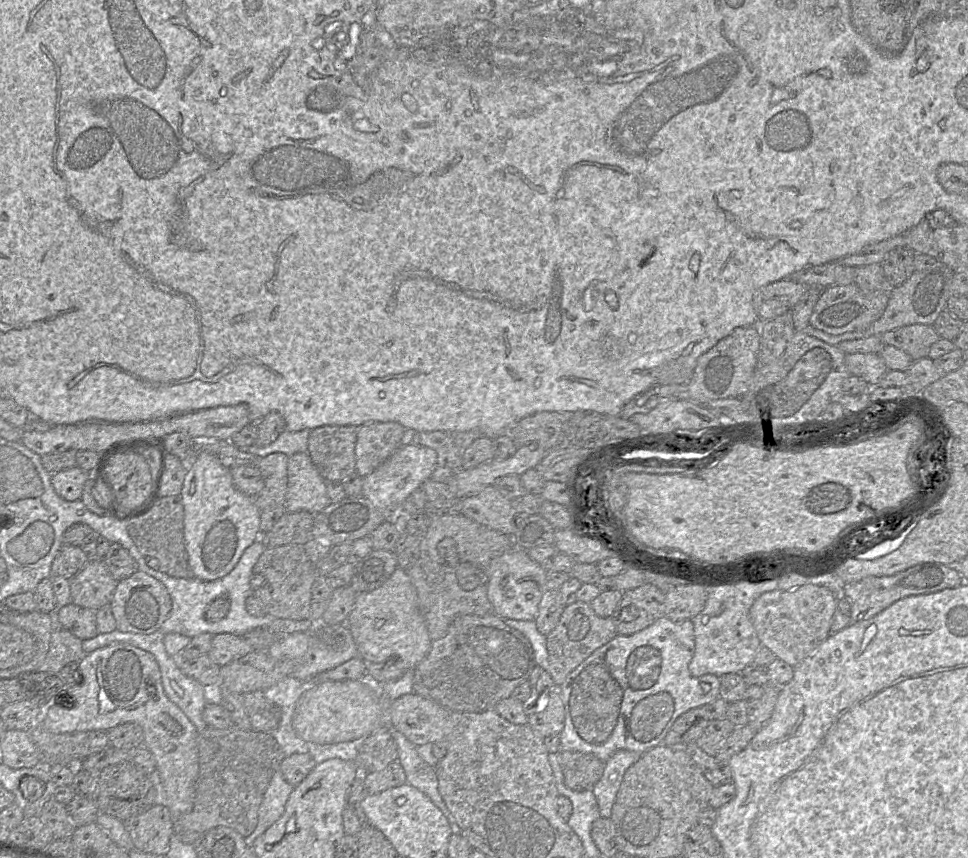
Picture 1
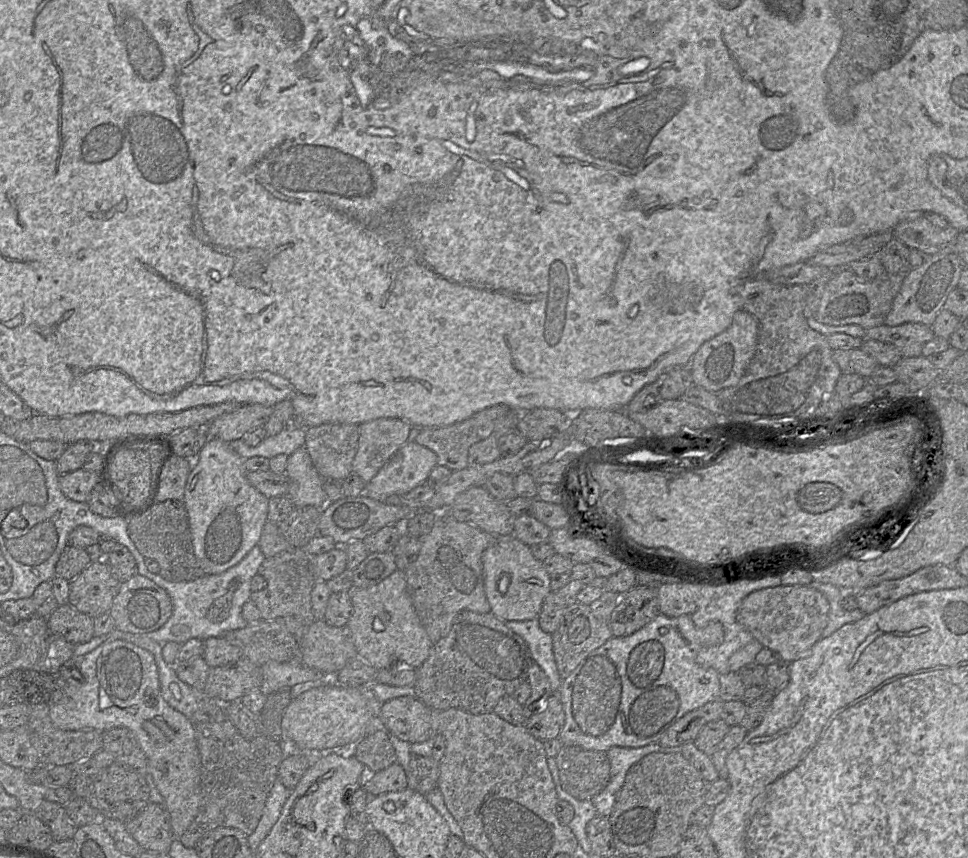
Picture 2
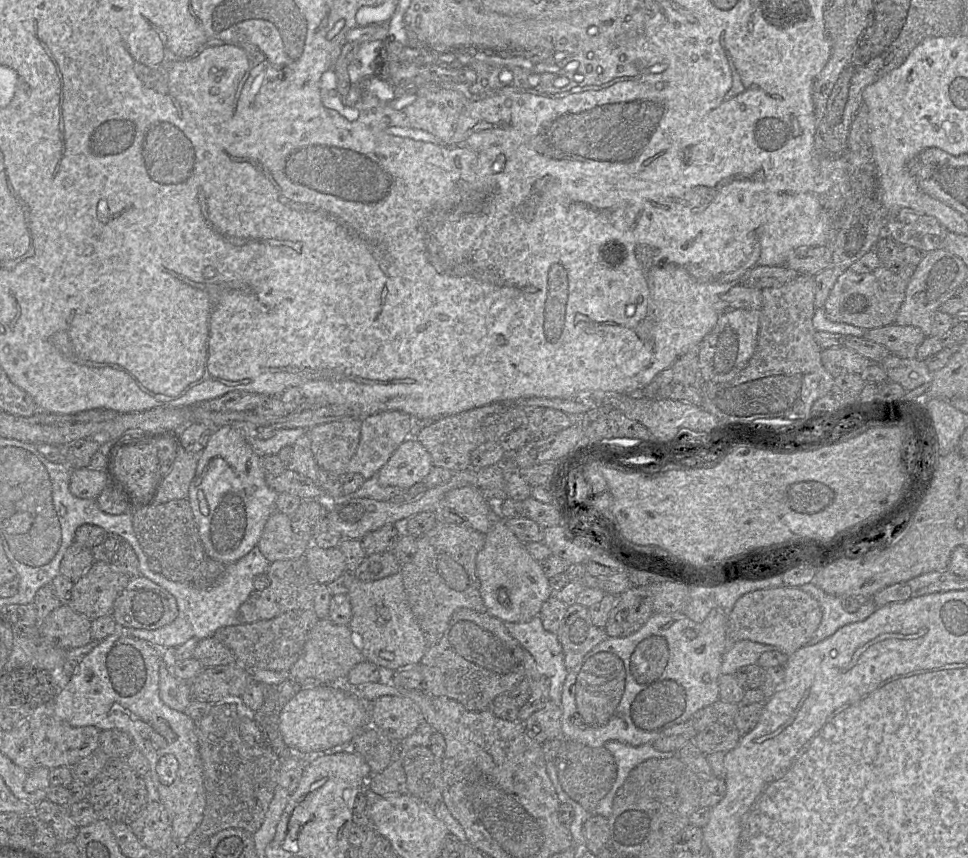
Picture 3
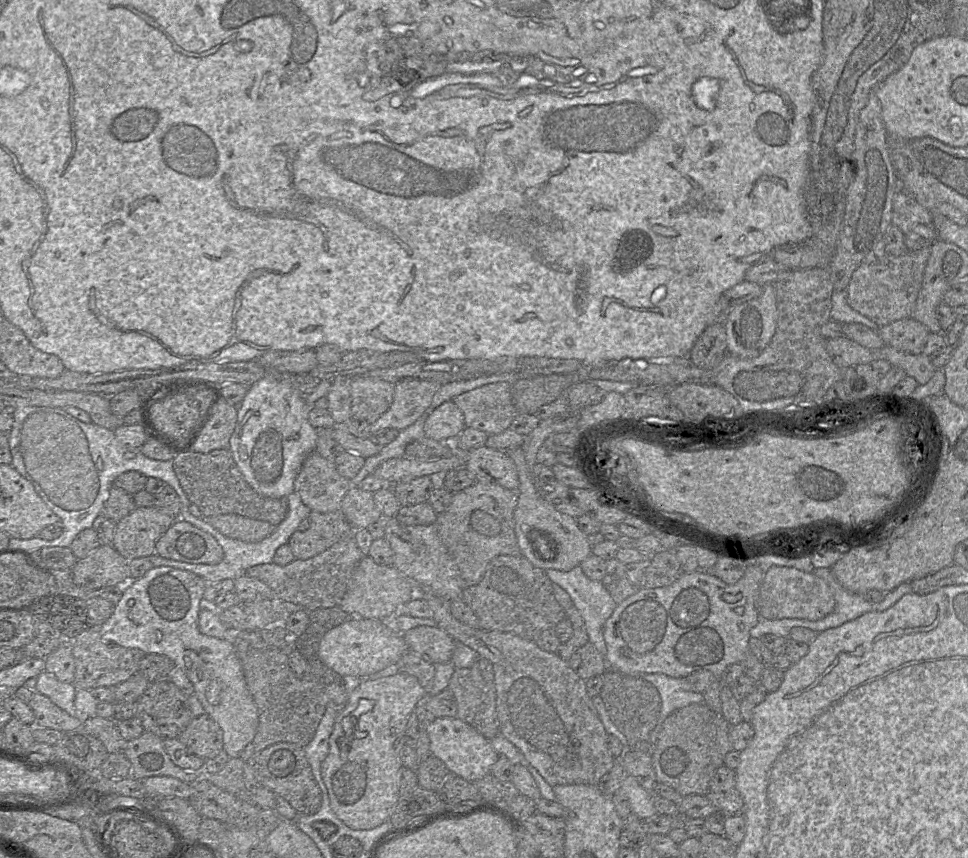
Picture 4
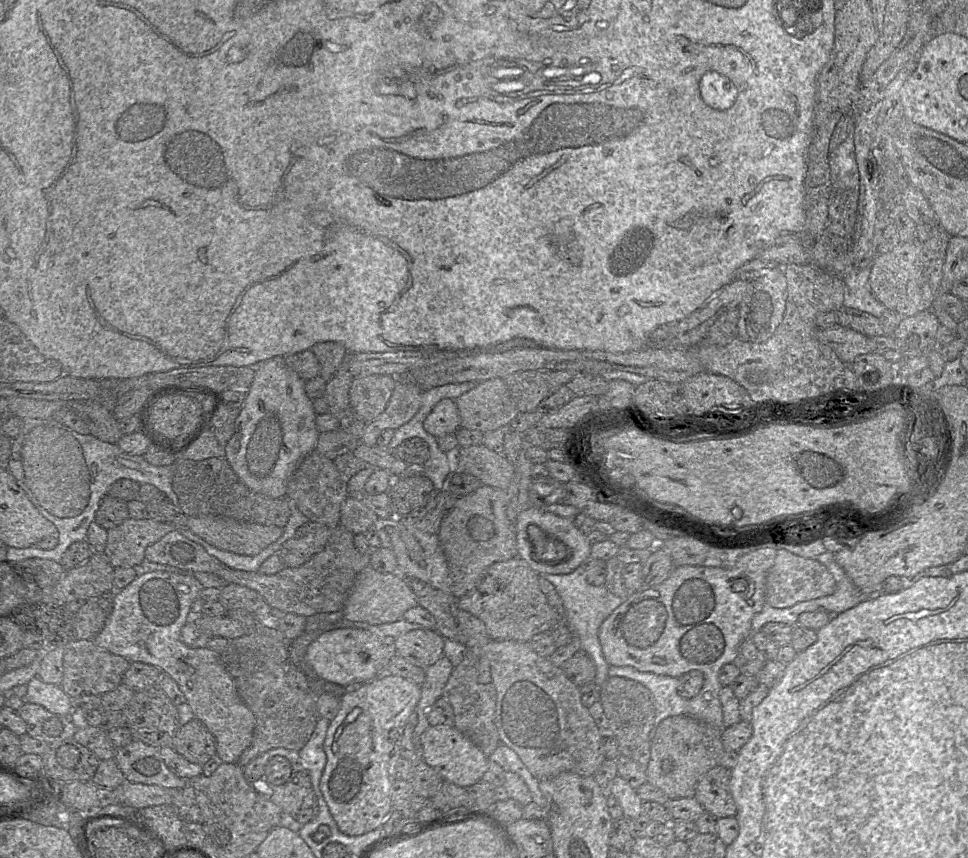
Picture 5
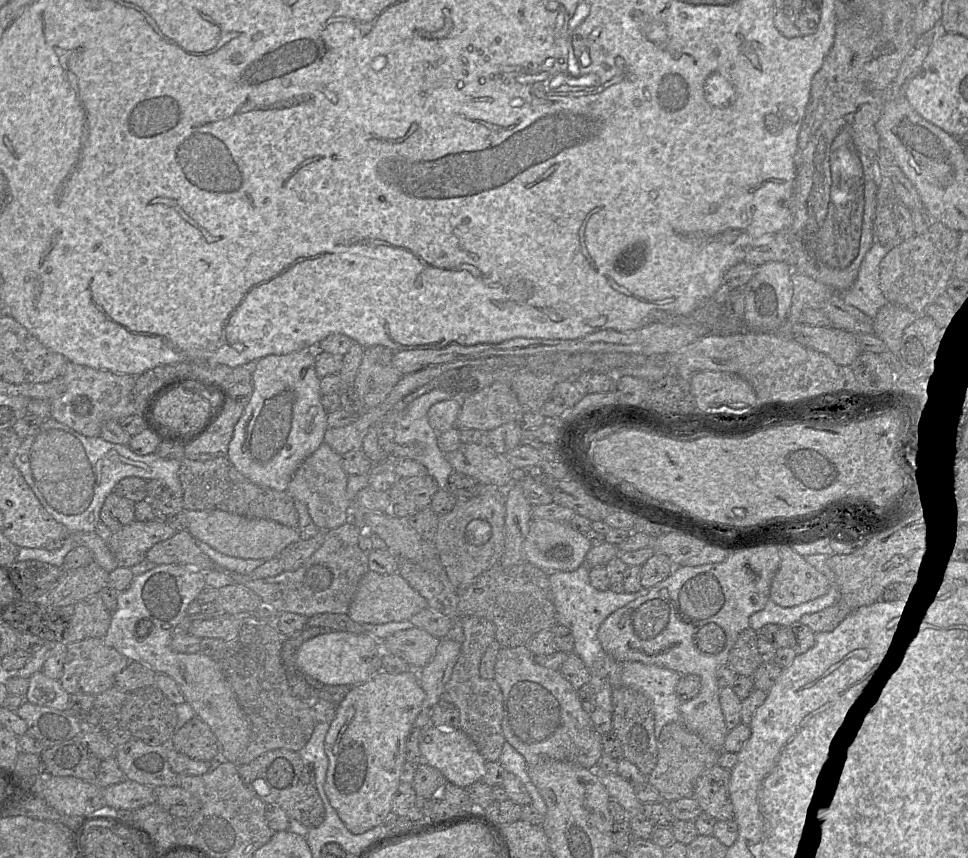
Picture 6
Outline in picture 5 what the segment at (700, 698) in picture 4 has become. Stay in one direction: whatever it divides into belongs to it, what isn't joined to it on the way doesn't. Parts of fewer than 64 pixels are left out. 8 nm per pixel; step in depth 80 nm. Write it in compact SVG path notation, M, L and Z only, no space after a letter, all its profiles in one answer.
M609 666L609 676L628 678L645 685L655 699L655 731L667 717L688 714L688 700L679 693L679 678L642 672L630 666Z

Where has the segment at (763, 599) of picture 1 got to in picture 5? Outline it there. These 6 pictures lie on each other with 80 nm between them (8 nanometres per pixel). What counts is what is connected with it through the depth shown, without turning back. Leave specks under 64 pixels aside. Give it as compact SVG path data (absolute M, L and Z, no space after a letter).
M779 549L766 577L765 602L774 608L788 608L800 602L828 596L835 589L835 579L822 563Z

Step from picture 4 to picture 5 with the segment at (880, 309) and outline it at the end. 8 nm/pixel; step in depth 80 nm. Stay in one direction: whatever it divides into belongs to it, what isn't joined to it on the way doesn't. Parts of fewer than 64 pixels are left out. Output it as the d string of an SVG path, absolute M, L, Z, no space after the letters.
M933 226L931 237L920 242L900 242L891 251L876 255L871 261L869 283L875 298L888 310L903 317L930 309L940 293L943 265L950 236L939 226Z

